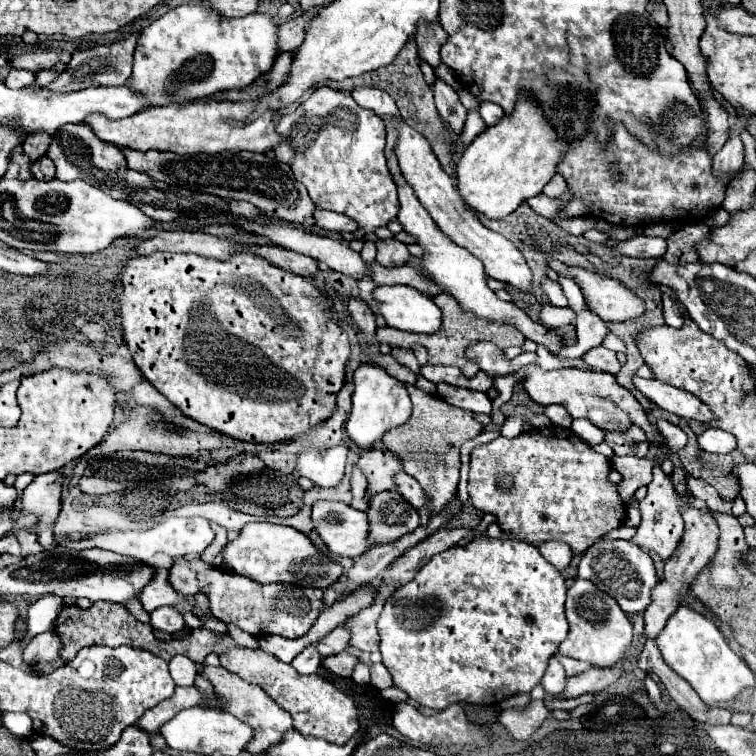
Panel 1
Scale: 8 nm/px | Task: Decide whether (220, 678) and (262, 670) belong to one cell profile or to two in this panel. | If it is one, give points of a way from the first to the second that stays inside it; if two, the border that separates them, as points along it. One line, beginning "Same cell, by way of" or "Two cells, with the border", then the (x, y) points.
Two cells, with the border (221, 666), (229, 670), (229, 672), (237, 674), (243, 680), (260, 686), (283, 710), (289, 712), (293, 719), (294, 729)

